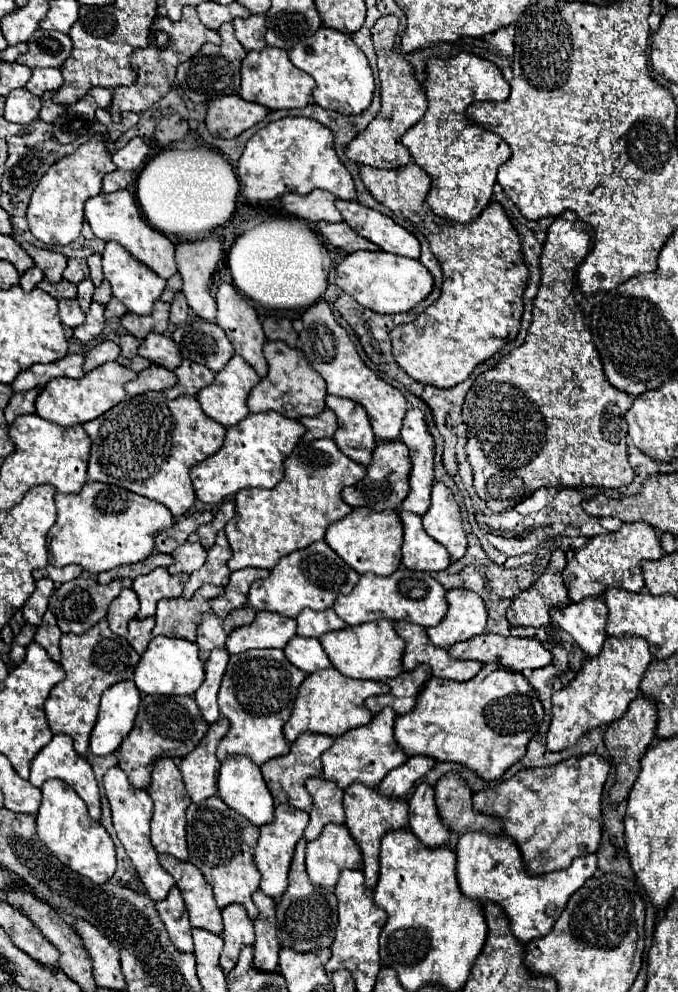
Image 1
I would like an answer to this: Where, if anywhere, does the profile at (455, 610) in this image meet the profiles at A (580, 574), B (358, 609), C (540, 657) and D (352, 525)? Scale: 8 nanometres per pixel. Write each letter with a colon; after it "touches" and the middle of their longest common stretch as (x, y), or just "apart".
A: apart
B: touches (445, 614)
C: touches (466, 639)
D: apart

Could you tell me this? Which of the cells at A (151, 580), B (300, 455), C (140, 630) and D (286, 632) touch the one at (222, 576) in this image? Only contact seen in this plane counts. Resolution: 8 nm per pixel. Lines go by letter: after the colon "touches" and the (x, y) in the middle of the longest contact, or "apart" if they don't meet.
A: touches (184, 585)
B: touches (230, 548)
C: apart
D: apart

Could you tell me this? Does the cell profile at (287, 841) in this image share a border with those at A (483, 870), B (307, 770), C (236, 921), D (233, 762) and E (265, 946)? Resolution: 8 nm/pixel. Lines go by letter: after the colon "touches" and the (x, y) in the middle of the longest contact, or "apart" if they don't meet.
A: apart
B: touches (293, 806)
C: apart
D: touches (272, 819)
E: touches (267, 895)

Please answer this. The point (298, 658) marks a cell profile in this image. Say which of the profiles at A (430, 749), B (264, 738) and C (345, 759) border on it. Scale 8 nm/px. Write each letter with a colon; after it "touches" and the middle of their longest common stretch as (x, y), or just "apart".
A: apart
B: touches (293, 663)
C: apart

